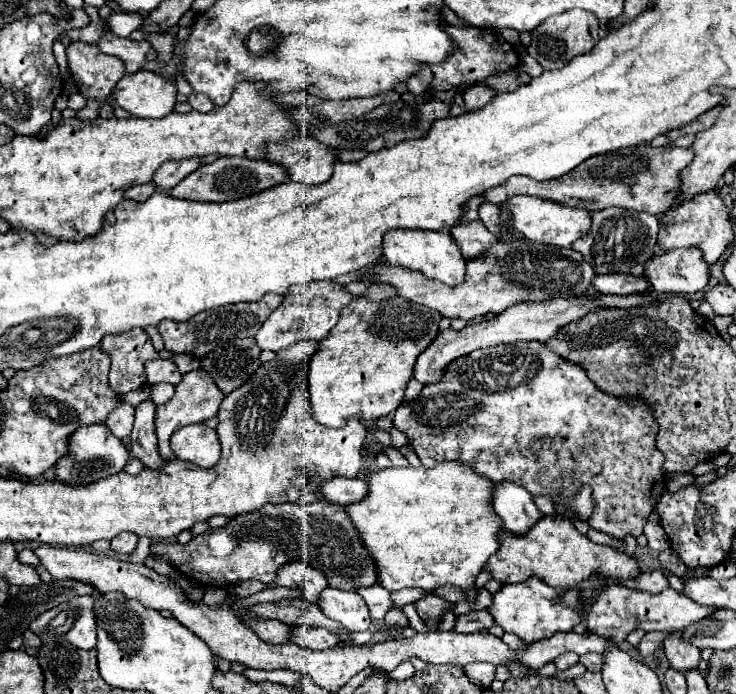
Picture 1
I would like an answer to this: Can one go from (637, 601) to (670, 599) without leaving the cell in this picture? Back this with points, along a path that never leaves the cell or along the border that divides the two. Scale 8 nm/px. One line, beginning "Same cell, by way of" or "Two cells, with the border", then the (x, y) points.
Same cell, by way of (654, 601)

